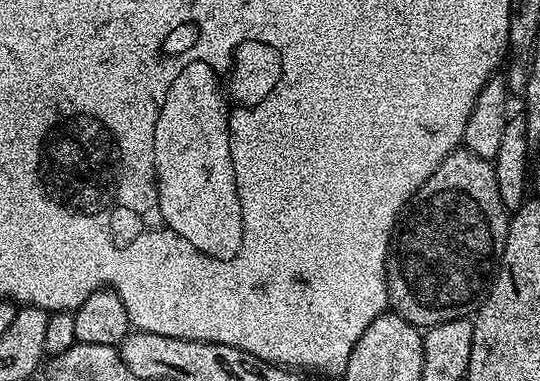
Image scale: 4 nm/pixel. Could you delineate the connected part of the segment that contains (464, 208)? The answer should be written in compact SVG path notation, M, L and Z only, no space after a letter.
M463 147L448 154L446 159L442 159L434 175L430 175L430 179L422 183L422 187L415 193L412 200L405 205L404 212L400 214L400 220L396 222L396 228L392 231L392 241L388 245L388 304L391 312L397 313L402 319L406 319L411 325L417 327L431 327L459 317L471 318L475 315L481 303L488 298L488 292L492 290L492 278L496 275L500 256L504 250L509 220L509 210L504 208L502 195L498 195L498 181L494 175L493 162L482 159Z

